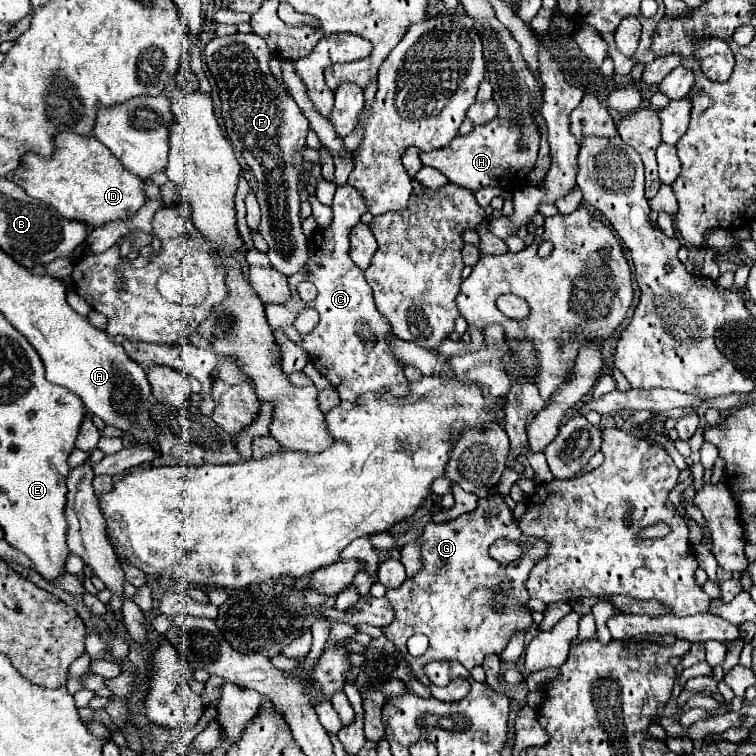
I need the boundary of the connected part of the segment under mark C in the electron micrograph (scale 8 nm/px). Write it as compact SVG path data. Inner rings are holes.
M351 184L337 186L335 198L333 198L333 222L327 230L319 228L313 234L313 240L309 240L309 262L307 272L297 272L289 276L291 286L291 300L285 302L285 306L269 306L265 304L265 316L273 332L281 330L291 342L299 344L307 354L309 360L315 364L315 368L329 378L329 382L339 392L341 400L357 402L359 396L365 392L381 392L383 388L389 390L393 396L403 398L409 394L409 382L403 374L403 368L397 366L393 354L389 354L389 346L385 340L385 334L389 334L389 322L379 314L373 302L371 286L367 284L363 270L355 266L355 262L349 256L349 230L361 220L361 216L367 212L365 198L353 188ZM301 280L309 280L317 286L319 294L309 304L309 308L315 308L321 316L317 328L311 334L299 334L293 326L297 312L307 308L307 302L303 302L297 294L297 284Z

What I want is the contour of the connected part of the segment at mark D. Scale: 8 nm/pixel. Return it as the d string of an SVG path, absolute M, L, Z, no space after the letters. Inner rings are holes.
M73 132L57 134L55 152L47 162L35 154L25 154L13 182L23 186L31 198L53 206L63 218L83 222L87 230L95 230L113 220L131 220L147 202L145 182L141 178L125 170L99 140Z

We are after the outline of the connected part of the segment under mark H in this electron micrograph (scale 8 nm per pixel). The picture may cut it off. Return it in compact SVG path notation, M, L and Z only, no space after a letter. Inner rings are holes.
M493 118L485 126L475 126L467 136L453 138L445 148L433 150L433 152L421 152L421 162L425 166L437 168L443 172L449 182L463 186L471 192L479 190L481 186L501 186L505 190L517 190L527 184L527 174L533 170L533 164L537 160L539 152L539 134L535 126L525 126L523 132L519 128L509 126L509 122L501 118ZM525 142L527 146L521 150L517 144Z

